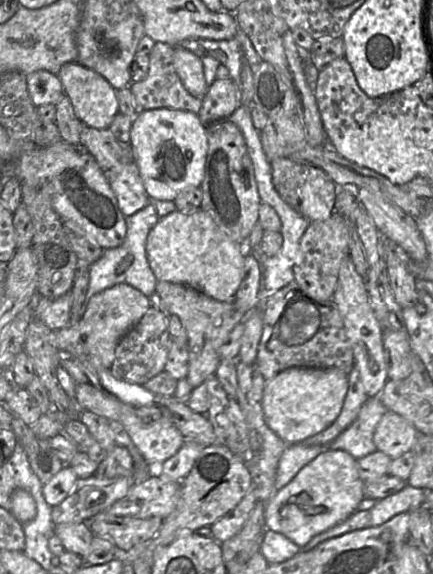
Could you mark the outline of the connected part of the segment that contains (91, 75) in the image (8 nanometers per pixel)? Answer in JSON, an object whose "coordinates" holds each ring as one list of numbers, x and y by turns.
{"coordinates":[[78,62,62,65,57,76,62,83,65,95,71,101,75,114,81,122,93,128,108,129,114,117,119,113,116,90,110,83,100,74]]}

